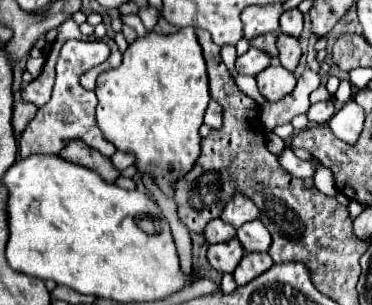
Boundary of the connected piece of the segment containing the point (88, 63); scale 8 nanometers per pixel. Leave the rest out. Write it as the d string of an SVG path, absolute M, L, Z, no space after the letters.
M69 40L63 44L59 60L57 60L57 78L53 86L51 100L37 110L37 116L27 124L27 130L19 138L19 154L21 158L33 154L57 154L71 140L83 140L87 146L93 146L97 152L105 156L113 156L115 148L101 136L101 130L95 122L95 92L85 90L79 84L79 76L91 70L93 66L105 62L109 56L109 46L101 40Z

